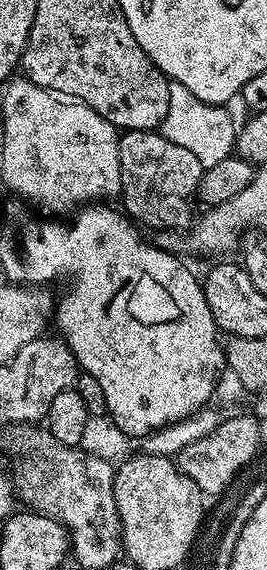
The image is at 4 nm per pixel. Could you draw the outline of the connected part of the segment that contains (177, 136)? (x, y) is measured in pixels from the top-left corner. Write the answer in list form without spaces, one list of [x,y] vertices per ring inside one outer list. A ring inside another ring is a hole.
[[[170,82],[168,93],[168,111],[161,126],[164,137],[191,151],[201,167],[206,170],[232,156],[236,146],[237,125],[229,109],[222,105],[203,103],[191,94],[187,87],[177,82]]]

